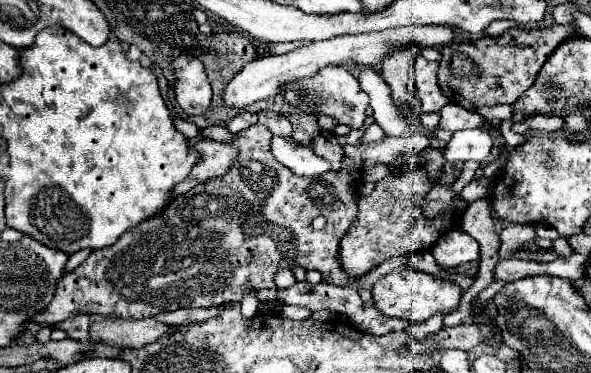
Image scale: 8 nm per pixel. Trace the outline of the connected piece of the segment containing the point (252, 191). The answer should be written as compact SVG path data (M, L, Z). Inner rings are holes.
M251 125L249 129L245 129L245 131L241 131L241 133L237 133L235 135L235 139L233 141L229 141L233 147L237 147L237 151L239 151L239 155L235 157L235 161L233 161L233 165L229 167L229 171L223 175L223 177L215 177L215 179L211 179L211 181L203 181L203 183L199 183L197 187L193 187L191 191L187 191L187 193L183 193L183 195L179 195L179 197L175 197L169 205L167 205L167 209L163 211L163 215L159 213L159 215L155 215L155 217L151 217L151 219L147 219L147 221L141 221L137 227L133 227L133 229L129 229L127 233L123 233L119 239L117 239L117 243L115 245L109 245L109 247L103 247L103 249L95 249L95 251L91 251L91 255L77 267L77 269L73 269L71 273L65 273L61 279L59 279L59 283L57 283L57 291L55 291L55 297L53 297L53 301L51 301L51 305L47 307L47 311L43 313L43 317L35 317L35 321L33 323L41 323L41 325L55 325L55 323L59 323L59 321L65 321L65 319L71 319L71 317L75 317L77 313L97 313L97 315L103 315L103 317L125 317L125 319L145 319L145 317L153 317L157 311L177 311L177 309L187 309L187 307L217 307L217 305L223 305L223 303L231 303L231 301L241 301L241 295L243 295L243 291L245 289L255 289L255 291L259 291L259 289L263 289L263 287L267 287L267 289L271 289L271 287L275 287L275 283L273 283L273 275L279 271L279 269L291 269L291 267L295 267L295 265L301 265L301 267L305 267L307 271L309 269L315 269L315 271L319 271L321 275L323 275L323 281L327 281L327 283L331 283L331 285L339 285L339 287L345 287L345 285L349 285L351 283L351 277L343 271L343 267L341 267L341 263L339 263L339 243L341 243L341 239L345 237L345 233L347 233L347 229L353 225L353 221L357 219L357 211L359 211L359 207L357 207L357 201L359 201L359 181L363 181L363 171L361 169L353 169L351 165L355 165L349 157L343 157L343 161L341 161L341 169L339 171L327 171L327 173L323 173L321 177L299 177L299 175L295 175L293 171L289 171L287 167L283 167L283 165L279 165L277 161L275 161L275 157L271 155L271 151L269 151L269 139L271 139L273 135L269 133L269 129L265 127L265 125ZM299 199L307 199L307 201L311 201L311 211L309 213L295 213L295 219L293 219L293 209L299 209L297 205L293 205L293 201L299 201ZM317 215L323 215L323 217L327 217L327 227L323 229L323 231L315 231L313 227L311 227L311 221L313 221L313 217L317 217Z

